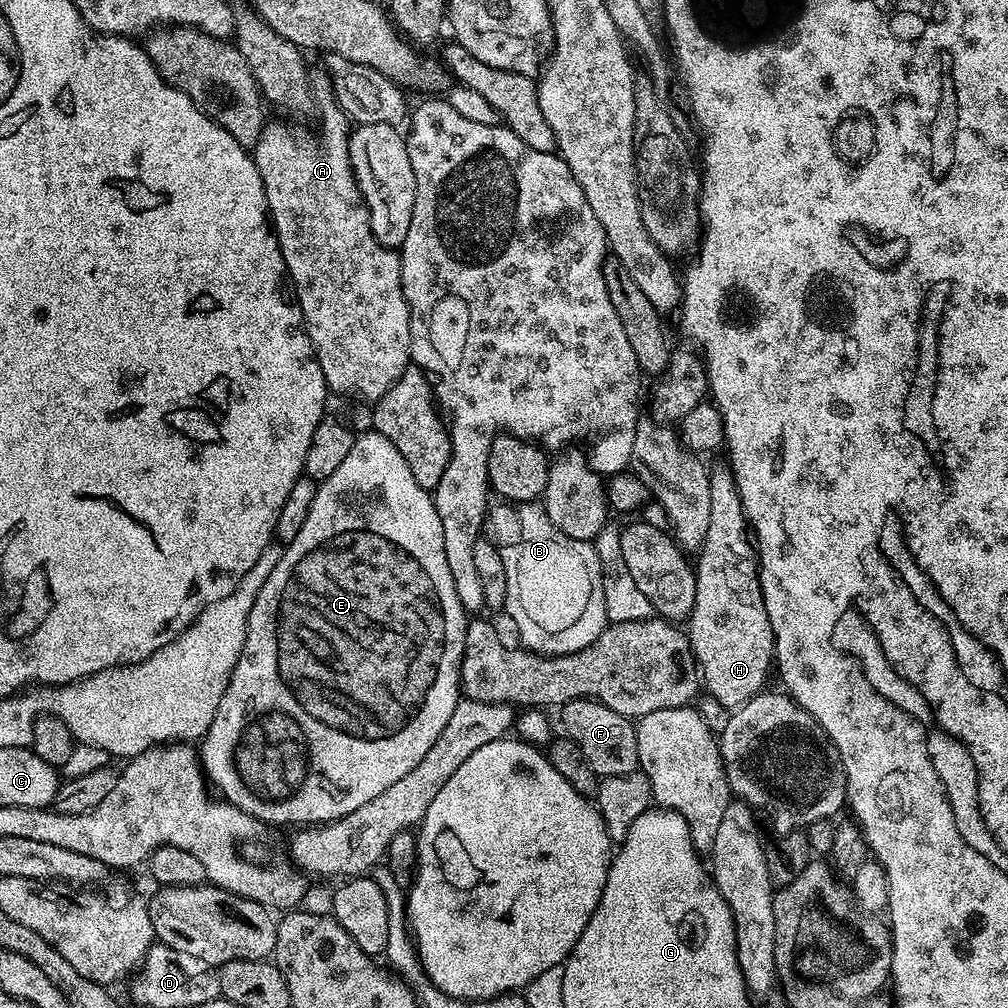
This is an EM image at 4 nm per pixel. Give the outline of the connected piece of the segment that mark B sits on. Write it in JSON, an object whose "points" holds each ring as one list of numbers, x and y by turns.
{"points":[[496,502,486,517,490,539,506,566,503,611,514,618,523,647,542,656,566,656,582,650,610,621,604,601,604,568,591,540,571,540,550,522,543,503]]}

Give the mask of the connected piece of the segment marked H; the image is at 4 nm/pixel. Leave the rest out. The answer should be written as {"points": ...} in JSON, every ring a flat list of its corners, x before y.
{"points":[[713,467,710,472,710,527,706,529,706,538,704,544,700,547,698,555,694,560,694,571,696,574,696,597,694,598,694,606,692,614,686,621,686,635,688,644,692,647,692,654,696,658,696,666,702,677,702,688,706,693,709,692,722,707,727,710,735,710,741,704,746,703,750,698,754,698,758,693,765,691,768,680,768,668,773,667,774,653,772,650,772,631,770,630,770,622,766,618,766,610,764,609,764,599,762,598,762,586,760,585,760,565,758,563,758,553,754,547,753,537,750,535,750,525,748,519,744,517,744,507,740,501,740,495,736,489,736,483,732,477,731,471,727,467]]}

